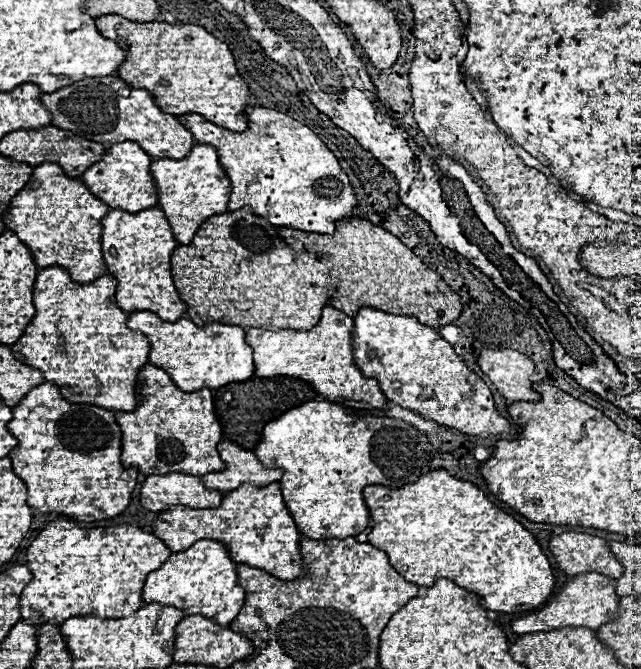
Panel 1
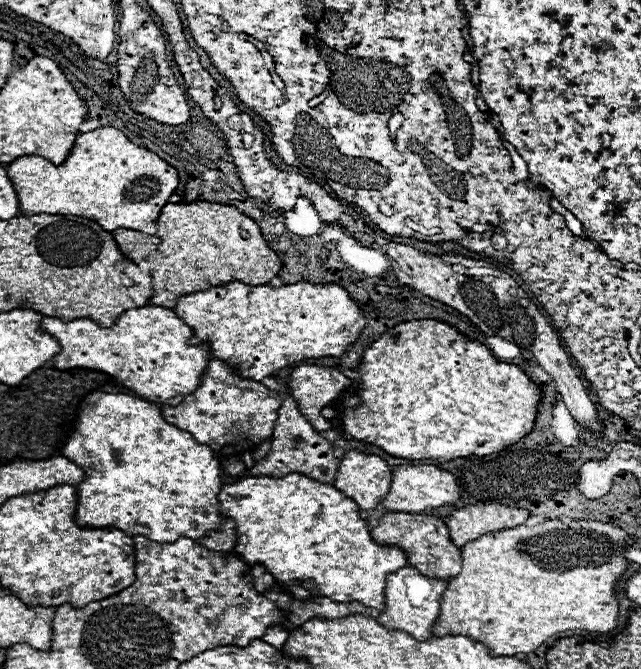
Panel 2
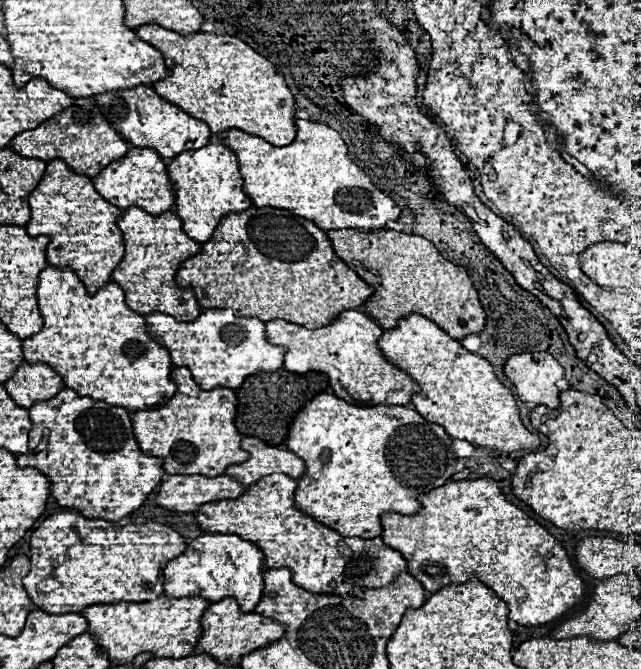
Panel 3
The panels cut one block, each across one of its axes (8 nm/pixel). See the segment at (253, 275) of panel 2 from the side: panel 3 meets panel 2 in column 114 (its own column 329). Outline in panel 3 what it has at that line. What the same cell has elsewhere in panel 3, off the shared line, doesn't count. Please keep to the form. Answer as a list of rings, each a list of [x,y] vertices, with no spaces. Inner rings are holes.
[[[338,230],[326,234],[336,256],[374,288],[372,296],[358,310],[376,320],[384,330],[394,328],[406,314],[422,314],[430,318],[456,340],[468,334],[478,334],[484,328],[486,314],[470,276],[464,268],[442,258],[436,246],[426,238],[396,230]]]

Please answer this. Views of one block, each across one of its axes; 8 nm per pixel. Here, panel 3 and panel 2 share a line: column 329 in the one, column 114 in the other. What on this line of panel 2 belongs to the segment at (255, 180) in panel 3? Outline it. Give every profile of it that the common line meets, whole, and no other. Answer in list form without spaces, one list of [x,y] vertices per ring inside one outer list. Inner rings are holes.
[[[104,126],[92,132],[84,132],[76,138],[76,144],[64,164],[56,166],[40,156],[22,156],[8,164],[10,180],[18,192],[20,214],[80,214],[96,220],[104,230],[132,228],[146,234],[156,232],[156,220],[178,188],[178,170],[166,160],[160,160],[156,152],[134,144],[124,132],[114,126]]]

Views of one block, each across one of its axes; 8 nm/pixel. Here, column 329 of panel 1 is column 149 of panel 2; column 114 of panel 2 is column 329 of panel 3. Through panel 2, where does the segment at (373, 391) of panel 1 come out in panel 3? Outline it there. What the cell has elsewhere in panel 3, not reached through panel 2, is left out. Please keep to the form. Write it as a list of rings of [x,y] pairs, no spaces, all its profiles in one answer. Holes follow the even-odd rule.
[[[358,310],[340,312],[340,316],[336,316],[328,326],[316,330],[304,328],[300,336],[298,324],[290,324],[286,320],[274,320],[266,324],[266,338],[270,344],[278,344],[286,350],[282,368],[288,372],[316,370],[326,374],[334,394],[354,406],[406,406],[412,394],[418,392],[418,384],[414,384],[414,380],[400,368],[386,362],[376,344],[382,332],[384,330],[372,318]]]

